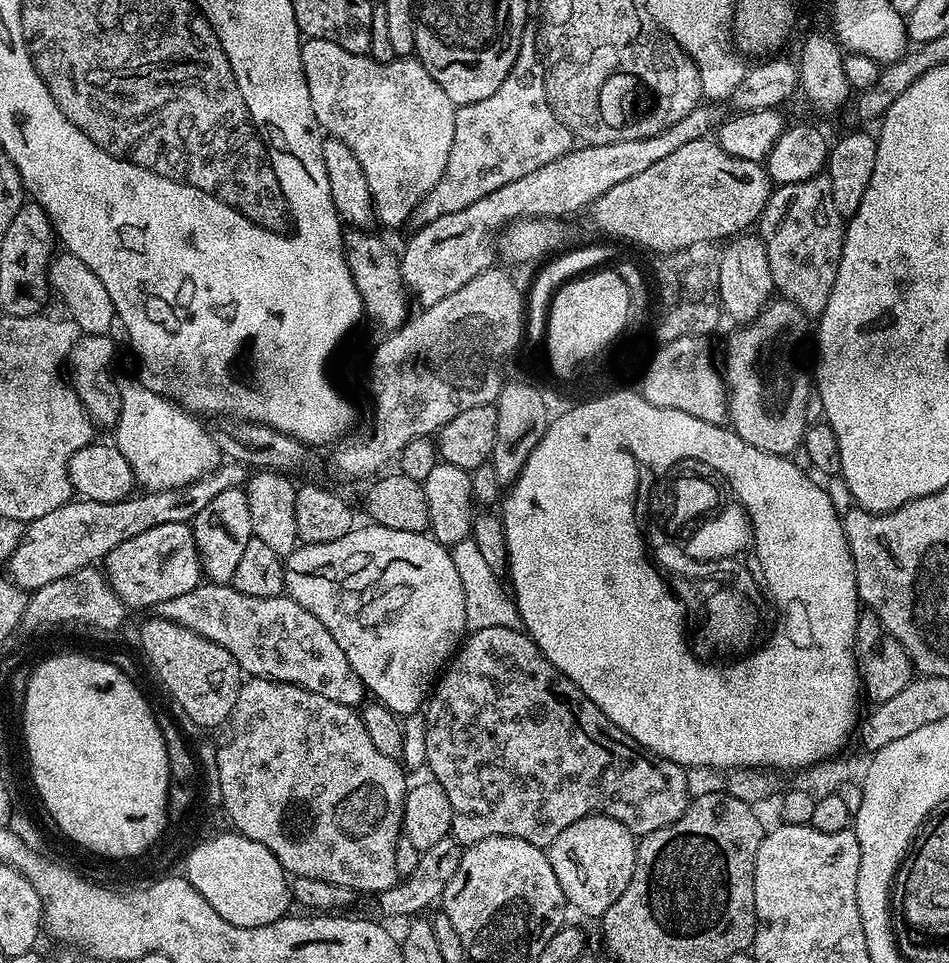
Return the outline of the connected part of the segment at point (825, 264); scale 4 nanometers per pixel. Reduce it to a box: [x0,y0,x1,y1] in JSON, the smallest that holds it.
[758,174,845,317]

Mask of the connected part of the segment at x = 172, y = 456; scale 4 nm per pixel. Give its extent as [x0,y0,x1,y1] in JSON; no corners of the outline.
[114,382,222,492]

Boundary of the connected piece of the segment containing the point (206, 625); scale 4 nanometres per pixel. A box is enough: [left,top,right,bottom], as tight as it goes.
[154,582,366,706]

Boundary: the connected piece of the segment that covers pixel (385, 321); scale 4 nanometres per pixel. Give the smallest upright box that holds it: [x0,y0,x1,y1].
[344,230,410,333]

